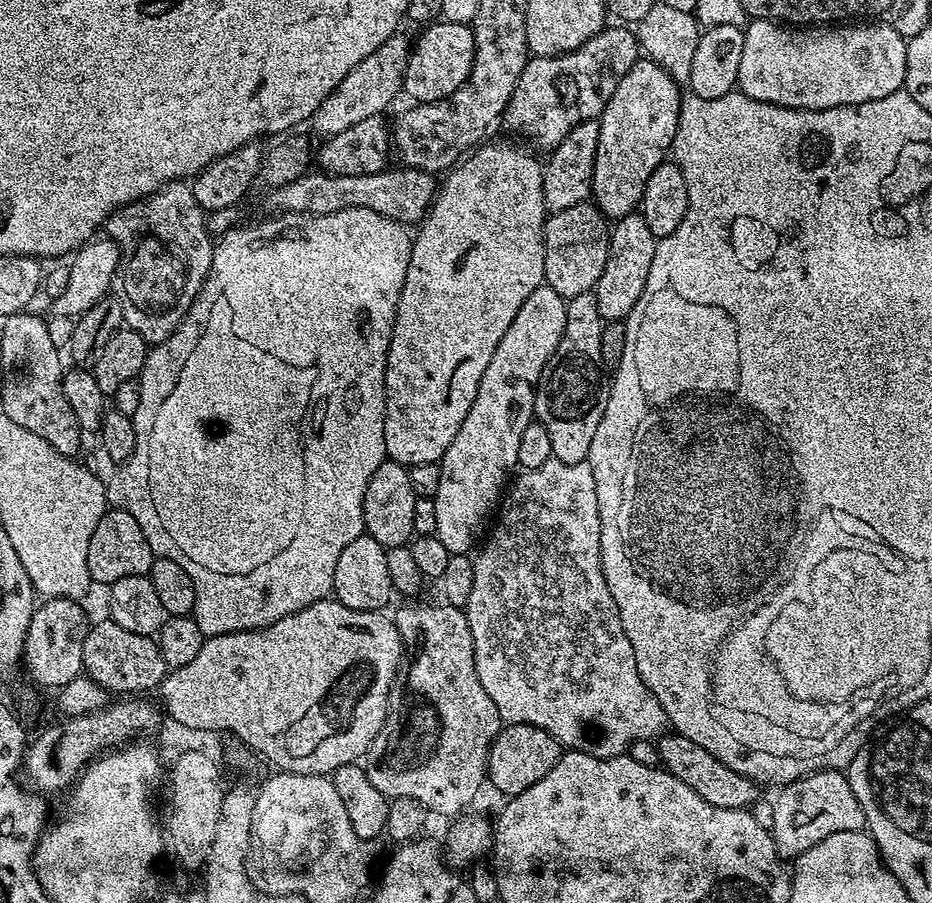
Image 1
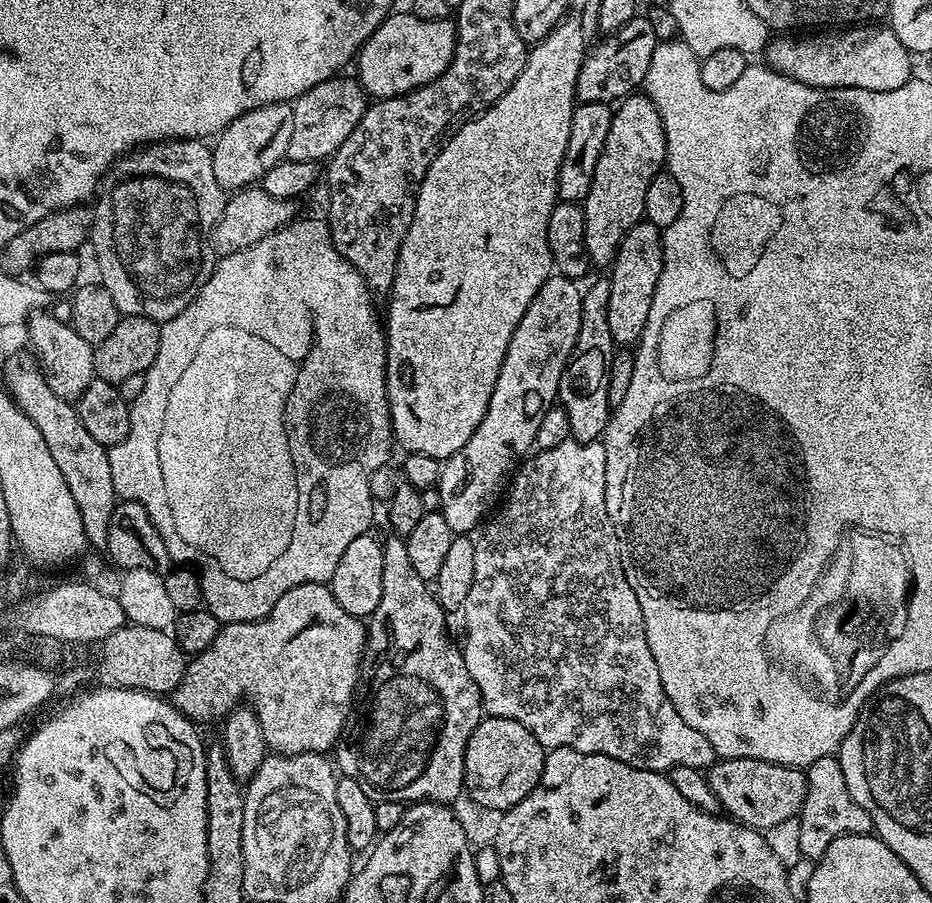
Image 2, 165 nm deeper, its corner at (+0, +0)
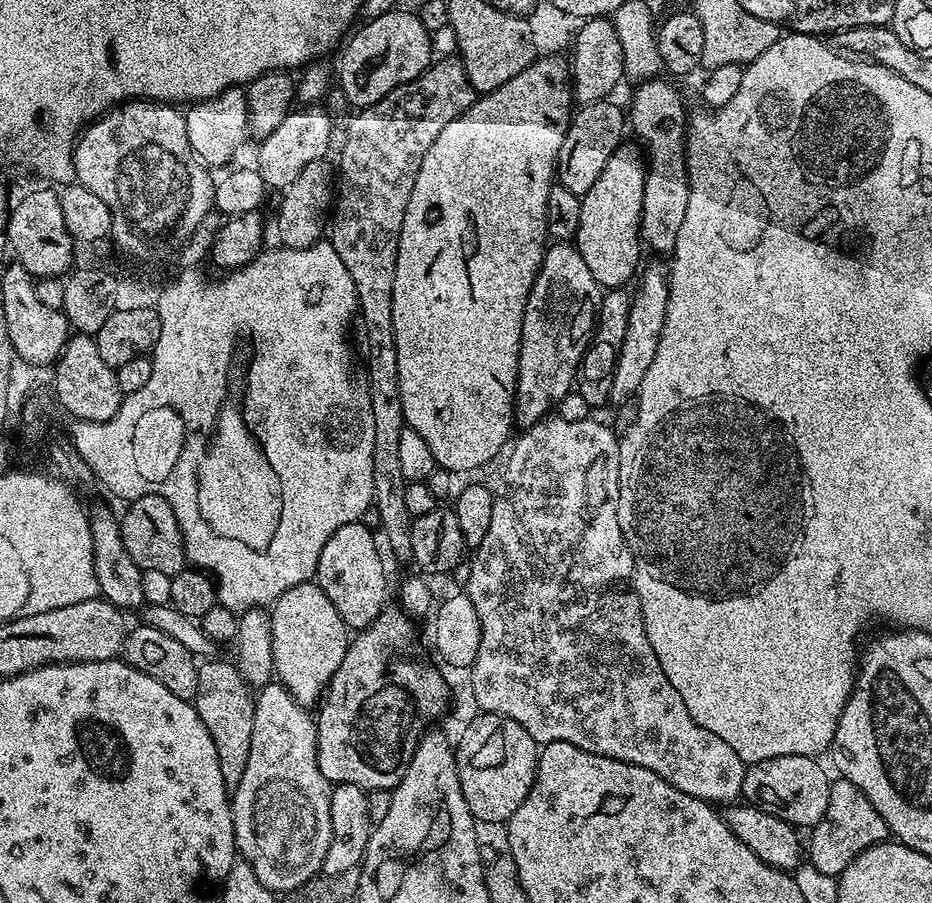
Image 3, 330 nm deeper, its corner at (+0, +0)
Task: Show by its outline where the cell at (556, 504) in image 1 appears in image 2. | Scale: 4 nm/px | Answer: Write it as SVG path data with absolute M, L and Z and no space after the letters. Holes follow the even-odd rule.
M570 438L553 448L539 449L519 465L518 471L511 477L507 496L508 501L499 505L498 511L475 537L473 585L462 609L465 628L464 644L462 643L464 661L466 670L470 670L470 678L474 678L478 686L485 713L522 722L522 726L526 726L526 730L530 730L530 734L538 738L545 750L569 748L586 754L602 754L635 768L665 774L671 773L674 766L707 769L708 765L717 759L714 746L710 746L710 742L706 742L706 738L702 738L698 730L686 726L678 710L674 710L670 698L666 698L666 690L662 690L662 678L658 678L658 665L654 662L654 654L650 654L650 646L646 642L638 594L634 594L622 570L620 539L616 536L614 526L610 522L610 514L606 510L606 450L603 443Z

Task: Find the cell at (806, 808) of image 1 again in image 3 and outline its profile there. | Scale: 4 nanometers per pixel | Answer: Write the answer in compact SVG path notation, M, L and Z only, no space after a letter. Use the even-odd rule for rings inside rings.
M843 778L831 781L830 802L826 806L826 814L811 829L812 841L807 841L806 856L812 859L812 864L824 876L838 878L870 846L885 843L890 833L882 814L874 808L874 802L866 798L866 794L854 782Z

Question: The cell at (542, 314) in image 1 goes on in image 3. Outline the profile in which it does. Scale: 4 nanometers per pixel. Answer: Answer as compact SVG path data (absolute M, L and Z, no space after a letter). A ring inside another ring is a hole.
M549 243L522 318L514 409L515 423L521 429L527 430L544 419L559 405L561 398L573 391L576 373L596 330L601 299L600 283L590 274L575 243Z

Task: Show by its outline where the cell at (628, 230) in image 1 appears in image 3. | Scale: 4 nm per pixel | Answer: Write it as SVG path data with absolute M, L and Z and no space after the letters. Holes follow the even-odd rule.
M652 264L648 269L646 268L639 273L640 285L637 286L636 292L631 293L632 305L630 306L630 318L626 322L626 338L618 354L614 382L610 386L608 395L613 405L624 404L628 399L631 401L637 395L642 386L642 378L646 378L646 370L650 370L650 362L654 362L654 354L658 354L658 342L662 338L662 326L666 322L668 273L665 265Z

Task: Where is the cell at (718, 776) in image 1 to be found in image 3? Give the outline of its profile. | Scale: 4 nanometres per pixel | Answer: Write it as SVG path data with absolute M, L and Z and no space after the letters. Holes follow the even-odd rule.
M783 756L747 765L744 769L743 799L797 829L811 830L826 814L832 789L830 776L824 773L820 762L811 756Z

